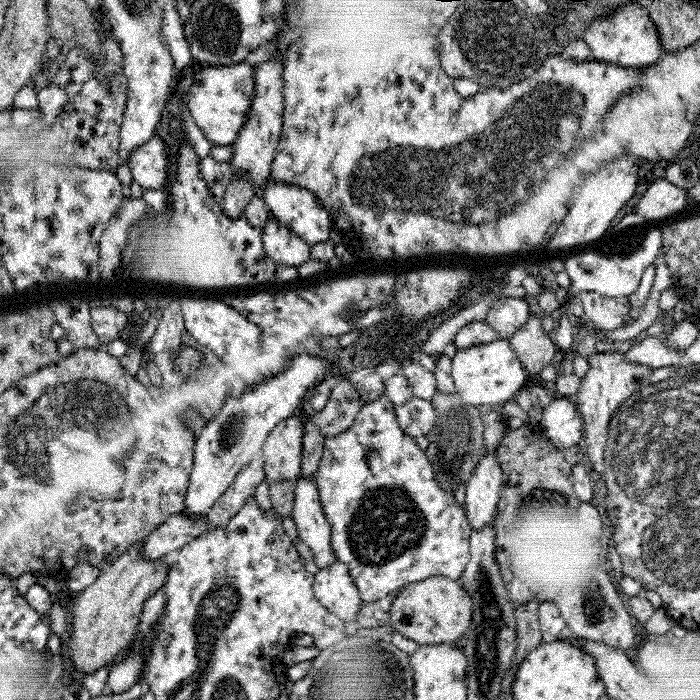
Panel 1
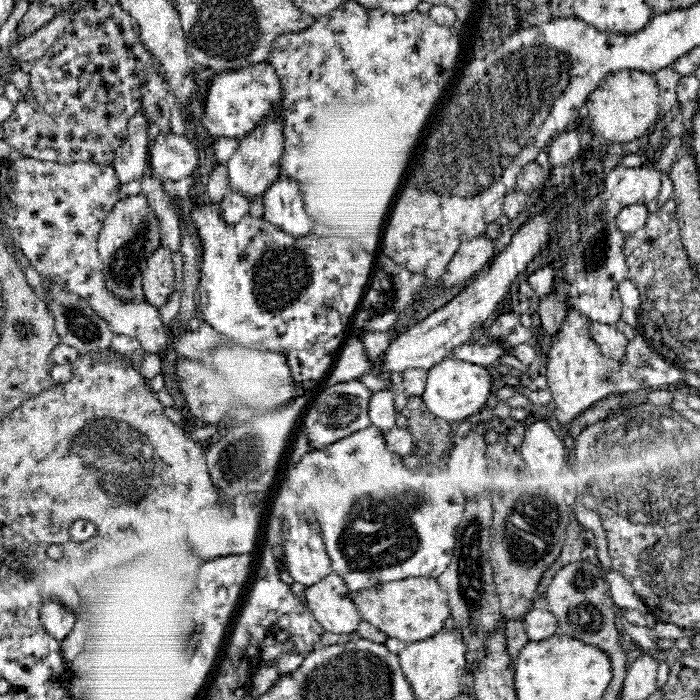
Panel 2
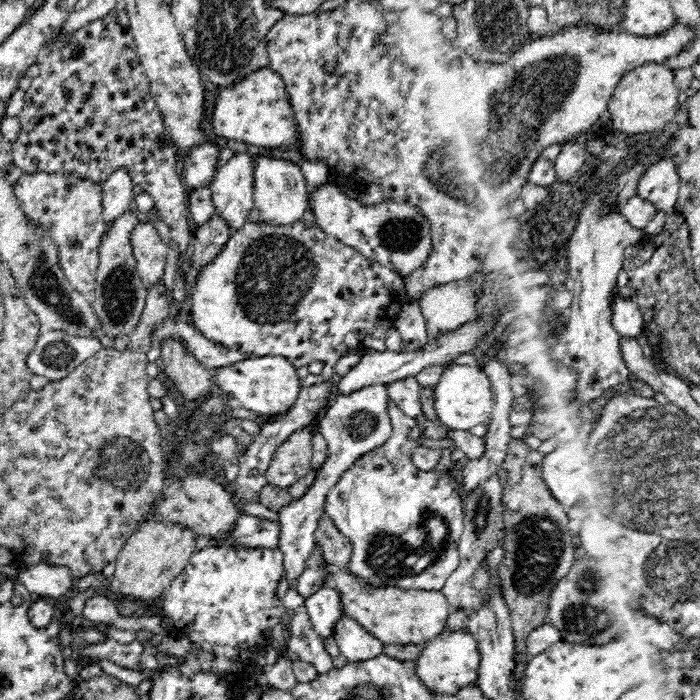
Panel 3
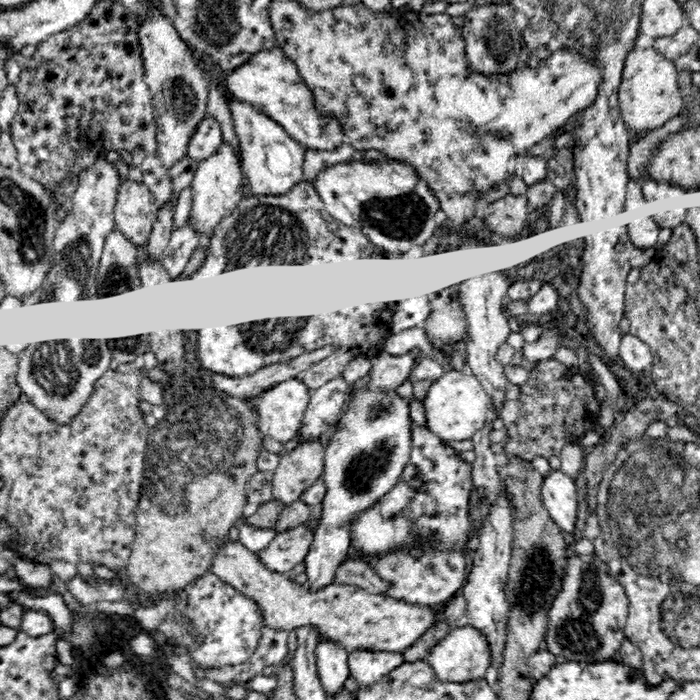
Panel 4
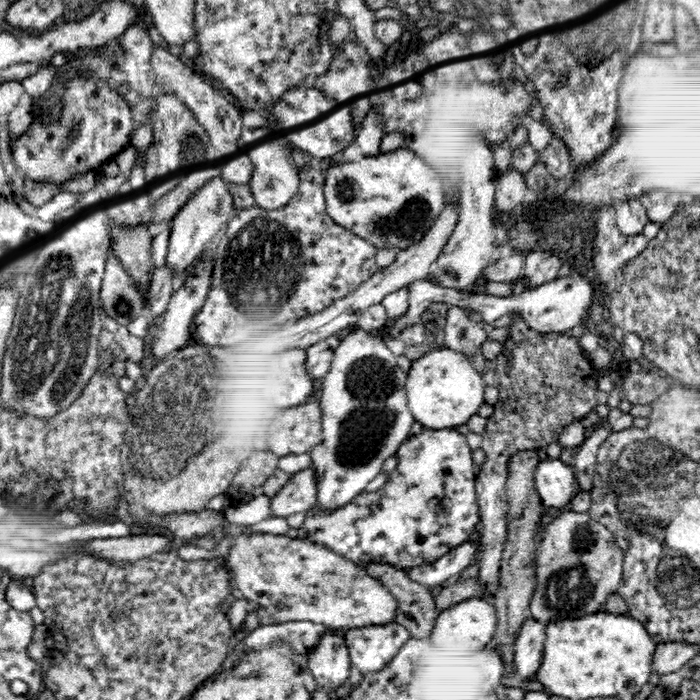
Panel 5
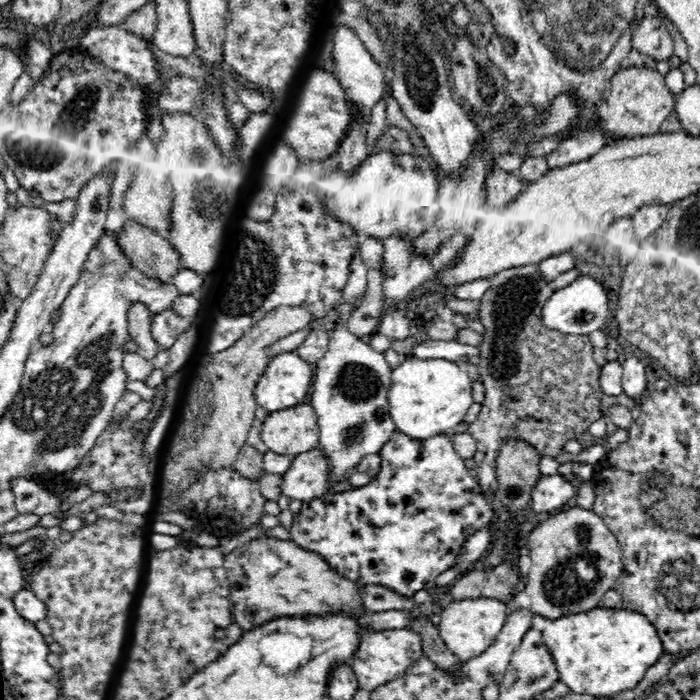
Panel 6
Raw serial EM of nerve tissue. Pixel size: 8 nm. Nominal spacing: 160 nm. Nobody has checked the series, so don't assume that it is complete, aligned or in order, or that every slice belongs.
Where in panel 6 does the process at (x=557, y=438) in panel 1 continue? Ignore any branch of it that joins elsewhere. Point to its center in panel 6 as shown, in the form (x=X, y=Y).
(x=550, y=494)

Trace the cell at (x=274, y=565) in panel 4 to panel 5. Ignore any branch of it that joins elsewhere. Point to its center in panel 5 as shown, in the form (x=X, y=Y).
(x=301, y=494)

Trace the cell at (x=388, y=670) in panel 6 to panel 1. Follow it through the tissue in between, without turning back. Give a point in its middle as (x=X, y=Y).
(x=334, y=587)

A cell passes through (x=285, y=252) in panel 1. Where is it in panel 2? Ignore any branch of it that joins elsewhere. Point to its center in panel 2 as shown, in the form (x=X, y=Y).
(x=283, y=203)

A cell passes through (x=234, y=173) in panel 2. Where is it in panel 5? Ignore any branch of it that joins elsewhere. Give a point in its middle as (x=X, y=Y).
(x=212, y=207)

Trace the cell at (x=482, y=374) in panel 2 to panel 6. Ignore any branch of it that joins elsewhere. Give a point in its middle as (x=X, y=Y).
(x=428, y=397)

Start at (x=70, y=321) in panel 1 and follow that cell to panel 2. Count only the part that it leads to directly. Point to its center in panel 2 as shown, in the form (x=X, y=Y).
(x=78, y=324)

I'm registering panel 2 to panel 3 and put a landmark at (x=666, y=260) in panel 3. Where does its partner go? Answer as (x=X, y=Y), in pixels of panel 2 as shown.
(x=650, y=265)

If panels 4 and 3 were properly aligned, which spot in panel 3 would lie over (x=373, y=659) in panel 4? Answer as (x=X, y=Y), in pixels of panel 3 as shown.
(x=371, y=645)

